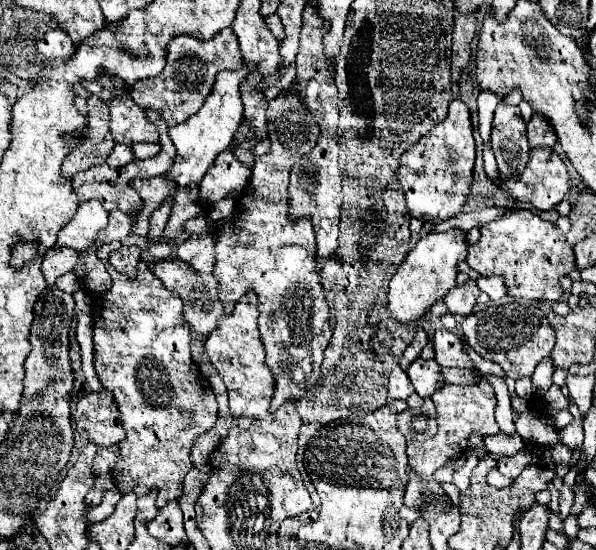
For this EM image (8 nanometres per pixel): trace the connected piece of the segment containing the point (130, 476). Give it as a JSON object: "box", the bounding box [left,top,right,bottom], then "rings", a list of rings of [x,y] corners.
{"box":[92,258,218,508],"rings":[[[106,258],[104,264],[112,276],[112,286],[108,294],[98,294],[92,304],[92,314],[96,314],[94,368],[102,386],[114,394],[120,408],[120,420],[126,430],[126,440],[118,444],[120,458],[114,466],[112,478],[120,494],[134,492],[136,496],[144,496],[156,490],[156,506],[162,508],[168,500],[176,500],[180,496],[180,486],[186,472],[190,470],[190,446],[196,436],[214,426],[218,404],[212,388],[206,384],[198,366],[192,362],[192,330],[188,330],[188,322],[184,322],[184,304],[180,302],[180,296],[172,294],[172,290],[164,290],[160,278],[156,278],[156,274],[152,274],[144,262],[138,264],[136,278],[128,278],[126,274],[116,272]]]}

